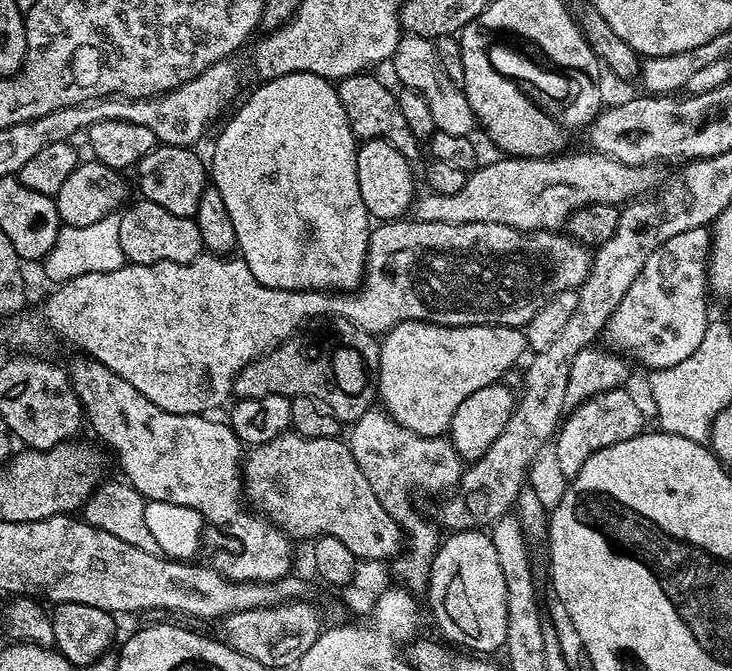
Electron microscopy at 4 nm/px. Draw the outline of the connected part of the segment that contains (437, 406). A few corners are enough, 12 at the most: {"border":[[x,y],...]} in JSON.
{"border":[[407,320],[383,340],[379,403],[445,435],[525,333]]}

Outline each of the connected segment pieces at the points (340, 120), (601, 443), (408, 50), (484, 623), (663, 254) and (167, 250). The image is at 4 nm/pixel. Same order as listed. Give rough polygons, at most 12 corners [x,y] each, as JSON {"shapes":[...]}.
{"shapes":[[[264,80],[210,184],[262,286],[361,287],[370,217],[335,87]],[[628,390],[591,396],[554,437],[556,468],[580,473],[595,452],[639,436]],[[404,34],[390,61],[400,84],[424,96],[445,137],[473,135],[463,87],[427,36]],[[487,531],[452,532],[427,596],[445,641],[503,649],[506,578]],[[709,229],[646,258],[606,340],[677,366],[710,323]],[[143,198],[119,213],[127,263],[189,264],[205,251],[193,217]]]}

